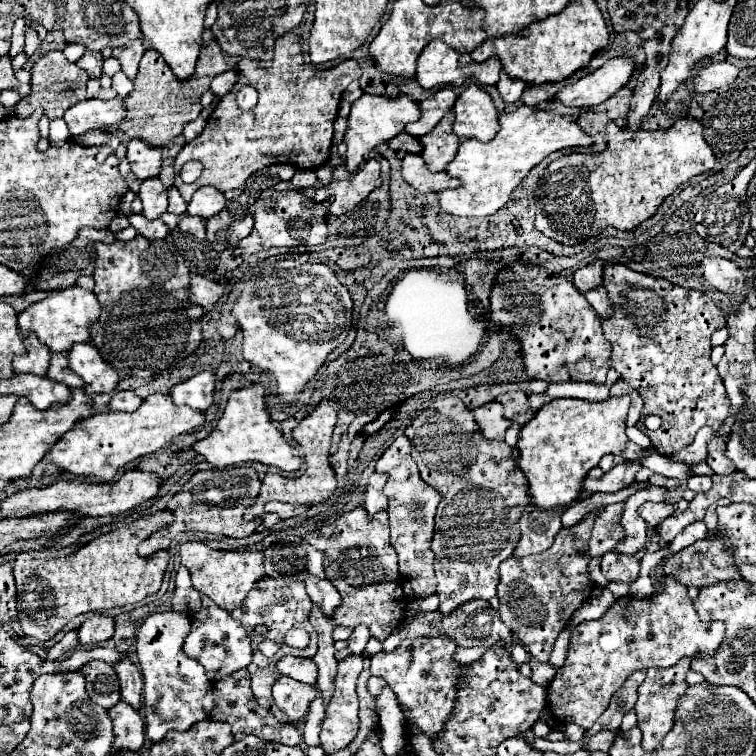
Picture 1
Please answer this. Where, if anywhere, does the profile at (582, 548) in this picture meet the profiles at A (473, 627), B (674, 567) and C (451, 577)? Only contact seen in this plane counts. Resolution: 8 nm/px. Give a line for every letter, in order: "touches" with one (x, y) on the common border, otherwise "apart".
A: touches (506, 626)
B: apart
C: touches (498, 573)

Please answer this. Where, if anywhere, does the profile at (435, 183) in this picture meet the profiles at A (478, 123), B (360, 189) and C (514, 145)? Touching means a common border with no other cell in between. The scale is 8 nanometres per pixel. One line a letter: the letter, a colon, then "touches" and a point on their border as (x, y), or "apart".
A: apart
B: apart
C: touches (456, 178)

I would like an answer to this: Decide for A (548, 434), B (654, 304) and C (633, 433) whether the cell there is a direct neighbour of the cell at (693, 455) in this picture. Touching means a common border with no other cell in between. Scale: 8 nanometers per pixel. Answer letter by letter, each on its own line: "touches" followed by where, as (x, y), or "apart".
A: touches (687, 463)
B: touches (694, 439)
C: apart

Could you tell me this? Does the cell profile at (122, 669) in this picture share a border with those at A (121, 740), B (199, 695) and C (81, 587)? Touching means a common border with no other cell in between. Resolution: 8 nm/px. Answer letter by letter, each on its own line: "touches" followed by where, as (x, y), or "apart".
A: touches (130, 706)
B: touches (142, 687)
C: apart

